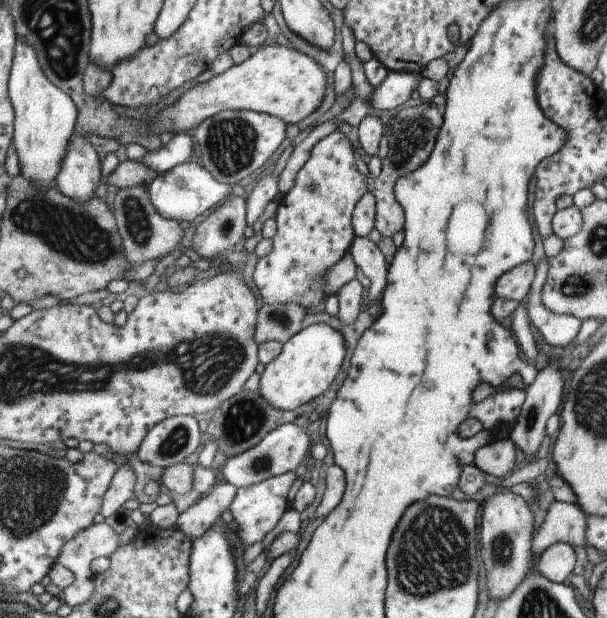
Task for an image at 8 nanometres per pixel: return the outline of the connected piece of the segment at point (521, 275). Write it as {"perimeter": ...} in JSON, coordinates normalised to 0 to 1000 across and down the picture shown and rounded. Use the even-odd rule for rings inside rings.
{"perimeter":[[[873,422],[839,435],[832,448],[819,455],[819,481],[852,490],[863,487],[862,482],[871,476],[878,448],[880,432]]]}

